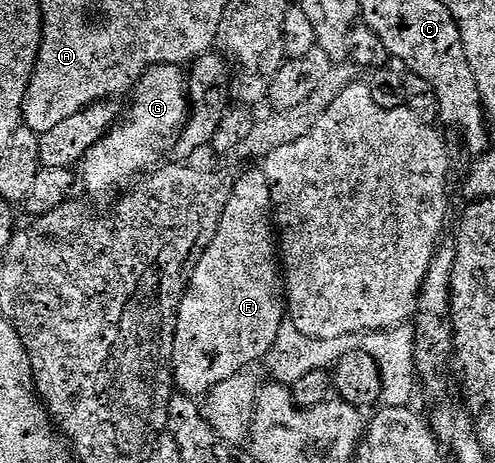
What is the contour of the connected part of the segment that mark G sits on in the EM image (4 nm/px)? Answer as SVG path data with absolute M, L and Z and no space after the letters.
M177 65L149 67L135 82L130 97L127 114L124 117L122 114L82 159L81 185L83 181L84 187L95 197L113 192L126 177L142 174L154 159L159 140L169 136L174 129L175 132L180 130L189 111L189 85L184 70Z

